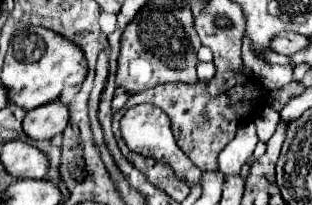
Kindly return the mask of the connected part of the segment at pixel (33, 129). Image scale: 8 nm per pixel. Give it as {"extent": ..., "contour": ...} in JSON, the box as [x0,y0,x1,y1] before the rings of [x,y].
{"extent":[24,101,70,139],"contour":[[[54,101],[42,107],[36,107],[24,117],[24,131],[32,139],[52,139],[66,129],[70,121],[70,109],[62,101]]]}

